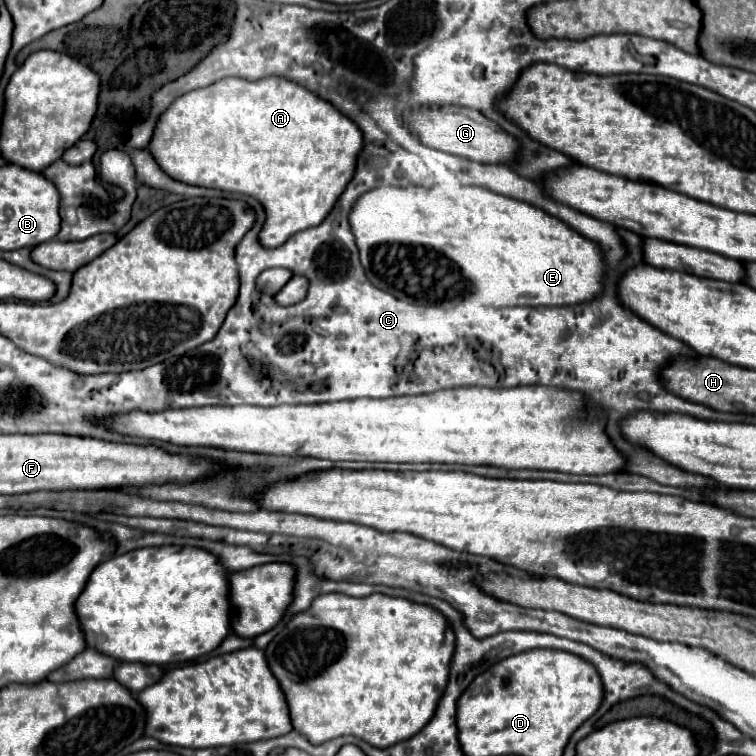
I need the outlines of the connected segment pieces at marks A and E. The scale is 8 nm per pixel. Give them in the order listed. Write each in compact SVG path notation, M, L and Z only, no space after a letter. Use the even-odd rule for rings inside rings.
M236 77L178 97L160 115L148 143L148 151L158 167L174 181L258 199L266 211L266 221L258 235L262 247L278 247L290 235L320 225L344 191L348 179L352 179L360 149L362 135L356 123L336 111L328 101L304 91L304 87L296 87L286 79L246 81Z
M379 186L358 197L348 213L366 277L378 289L414 305L468 299L490 307L574 305L602 291L602 251L560 219L482 187Z

